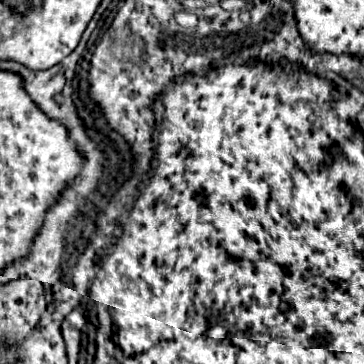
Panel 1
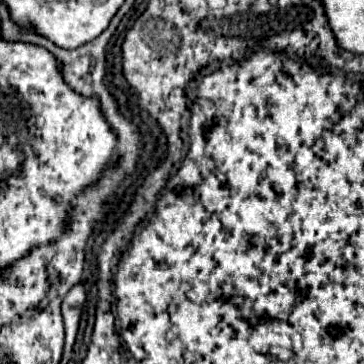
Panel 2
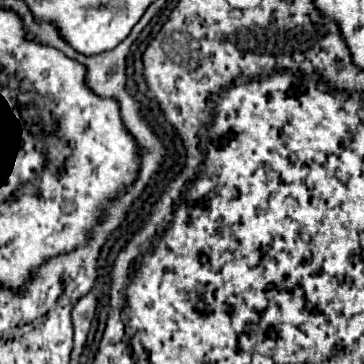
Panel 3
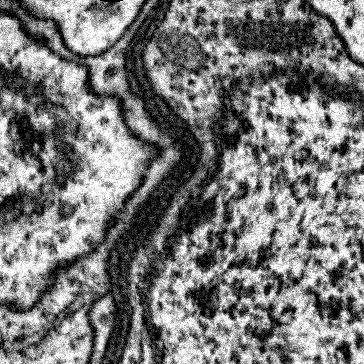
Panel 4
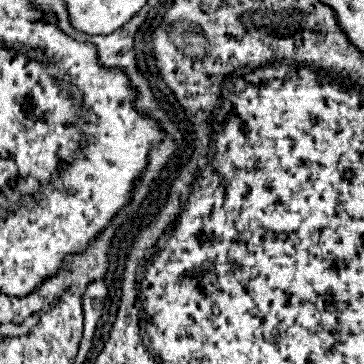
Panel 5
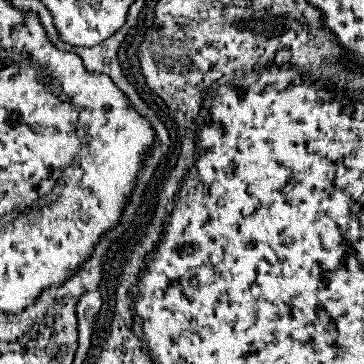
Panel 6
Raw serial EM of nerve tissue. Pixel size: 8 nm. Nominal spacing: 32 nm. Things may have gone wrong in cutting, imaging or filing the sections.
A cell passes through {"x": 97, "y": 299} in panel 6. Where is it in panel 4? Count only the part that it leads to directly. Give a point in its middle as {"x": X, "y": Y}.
{"x": 104, "y": 315}

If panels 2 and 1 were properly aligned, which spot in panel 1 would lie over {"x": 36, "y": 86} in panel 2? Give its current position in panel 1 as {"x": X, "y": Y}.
{"x": 7, "y": 104}

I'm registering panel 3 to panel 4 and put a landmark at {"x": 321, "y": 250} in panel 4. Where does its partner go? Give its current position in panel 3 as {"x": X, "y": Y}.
{"x": 321, "y": 260}

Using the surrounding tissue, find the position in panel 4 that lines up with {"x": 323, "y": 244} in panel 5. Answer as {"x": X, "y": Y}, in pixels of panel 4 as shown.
{"x": 320, "y": 255}

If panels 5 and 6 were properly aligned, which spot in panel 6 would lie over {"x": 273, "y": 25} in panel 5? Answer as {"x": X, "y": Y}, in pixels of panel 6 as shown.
{"x": 259, "y": 28}

